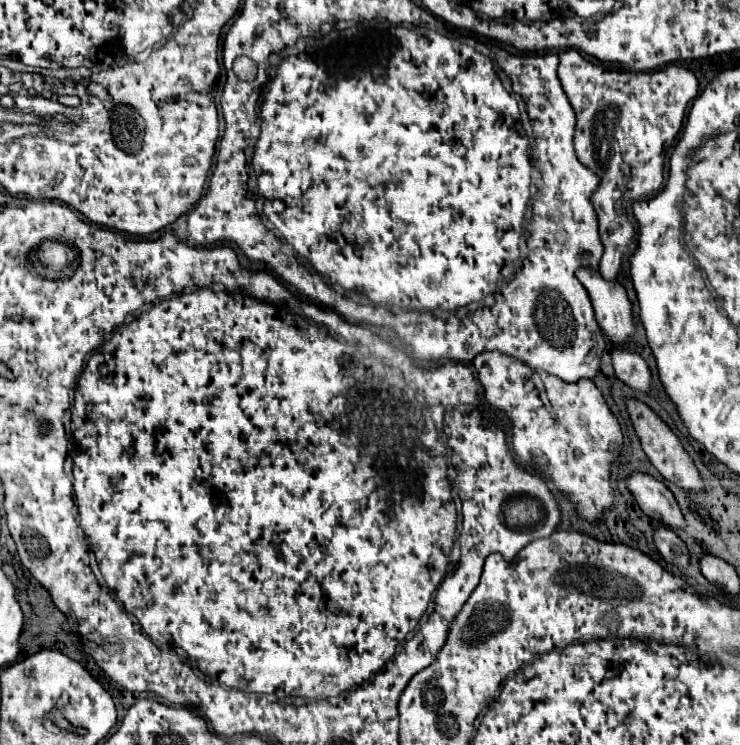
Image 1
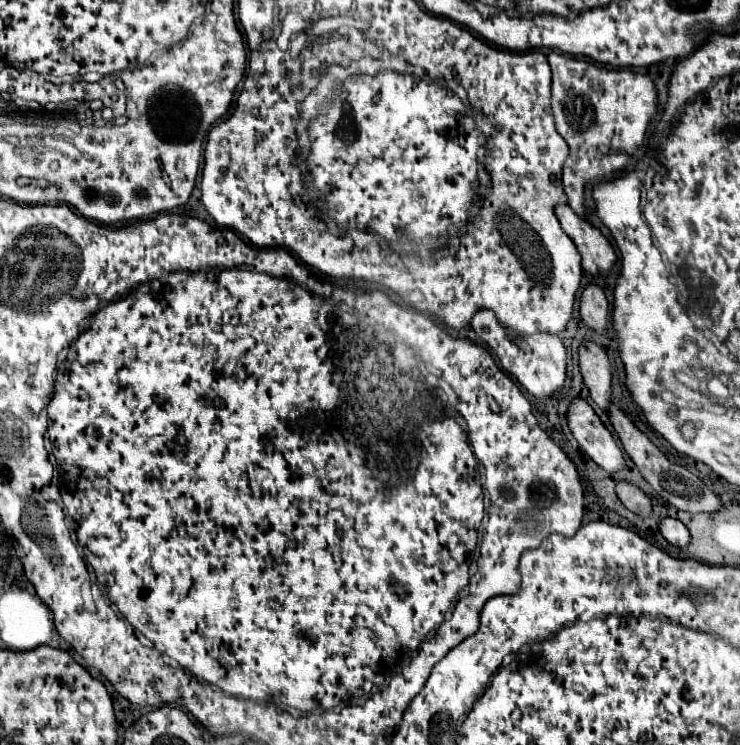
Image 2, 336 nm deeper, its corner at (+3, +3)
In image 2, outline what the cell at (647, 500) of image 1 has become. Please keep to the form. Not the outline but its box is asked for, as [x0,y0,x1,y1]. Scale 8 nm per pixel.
[567,399,625,473]

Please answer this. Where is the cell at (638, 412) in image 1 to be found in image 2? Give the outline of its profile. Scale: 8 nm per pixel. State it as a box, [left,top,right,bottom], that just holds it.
[579,339,611,409]

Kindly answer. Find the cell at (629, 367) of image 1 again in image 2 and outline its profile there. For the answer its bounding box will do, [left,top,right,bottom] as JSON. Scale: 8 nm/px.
[579,283,609,333]

